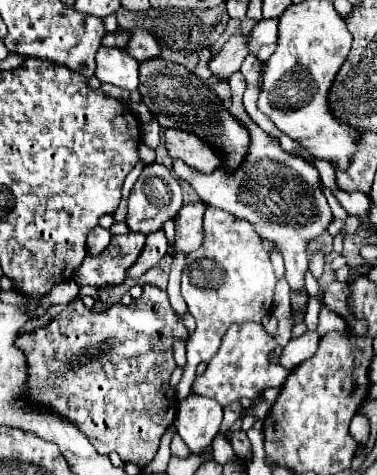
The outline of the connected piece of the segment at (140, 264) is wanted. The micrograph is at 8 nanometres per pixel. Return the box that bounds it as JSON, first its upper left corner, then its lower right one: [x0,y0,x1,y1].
[129,231,167,277]

